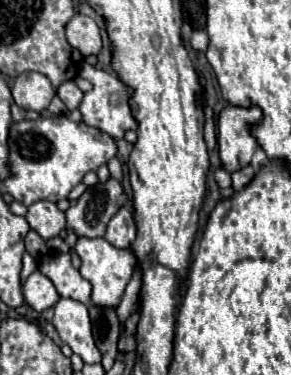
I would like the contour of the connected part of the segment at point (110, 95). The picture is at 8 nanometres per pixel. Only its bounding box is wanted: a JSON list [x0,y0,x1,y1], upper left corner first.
[79,63,137,139]

